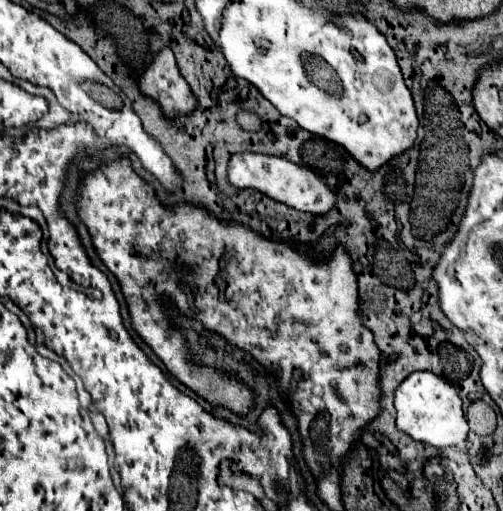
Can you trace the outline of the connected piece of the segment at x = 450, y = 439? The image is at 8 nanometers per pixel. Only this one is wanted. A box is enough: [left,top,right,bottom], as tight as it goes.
[394,372,468,448]

